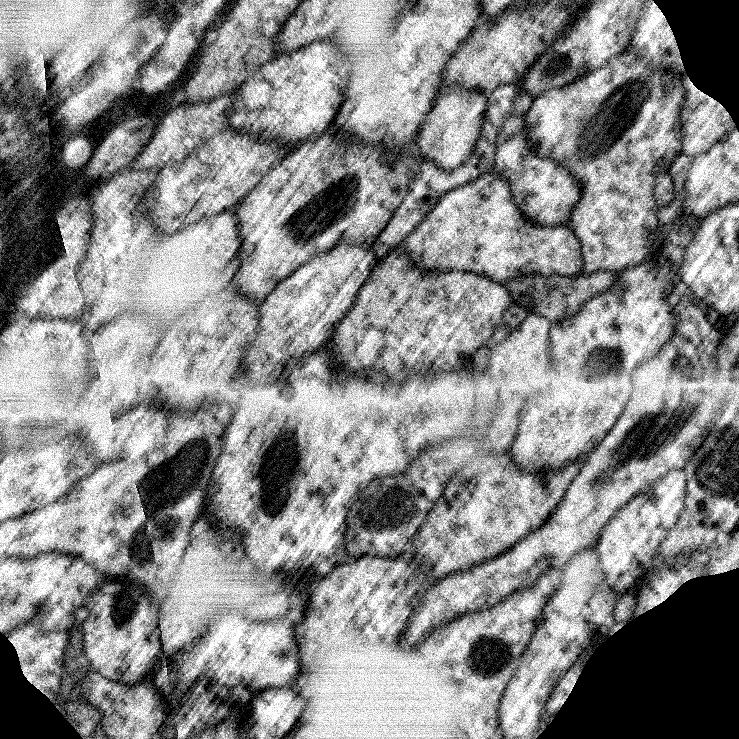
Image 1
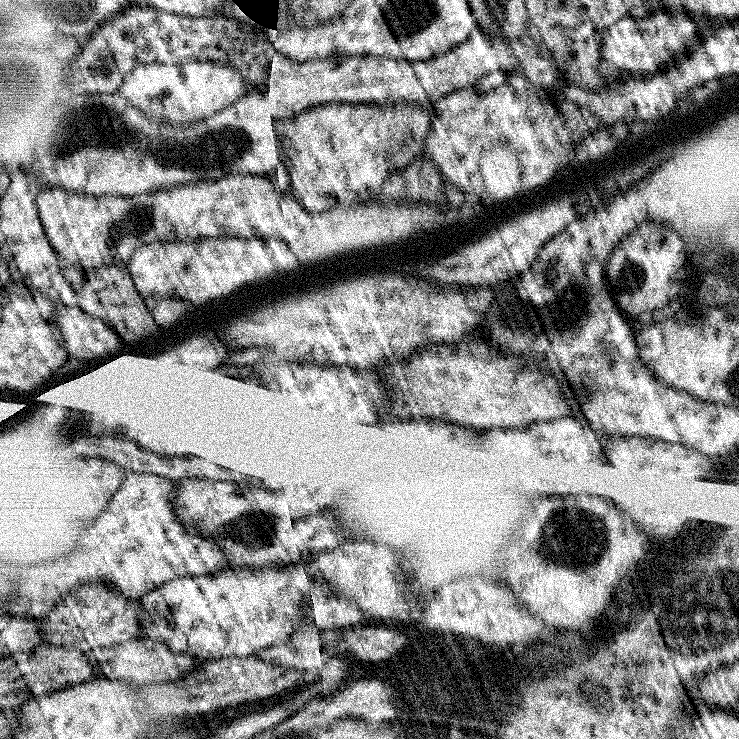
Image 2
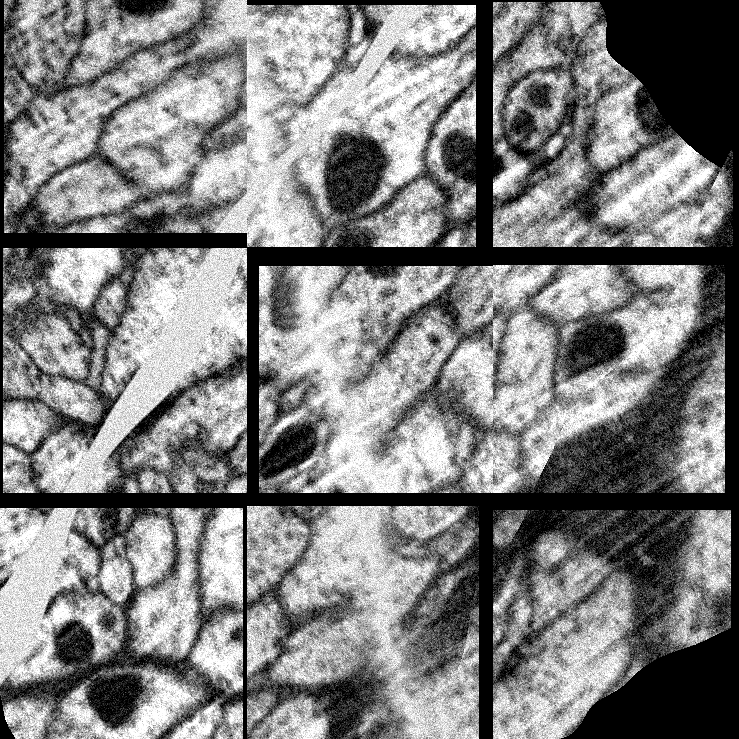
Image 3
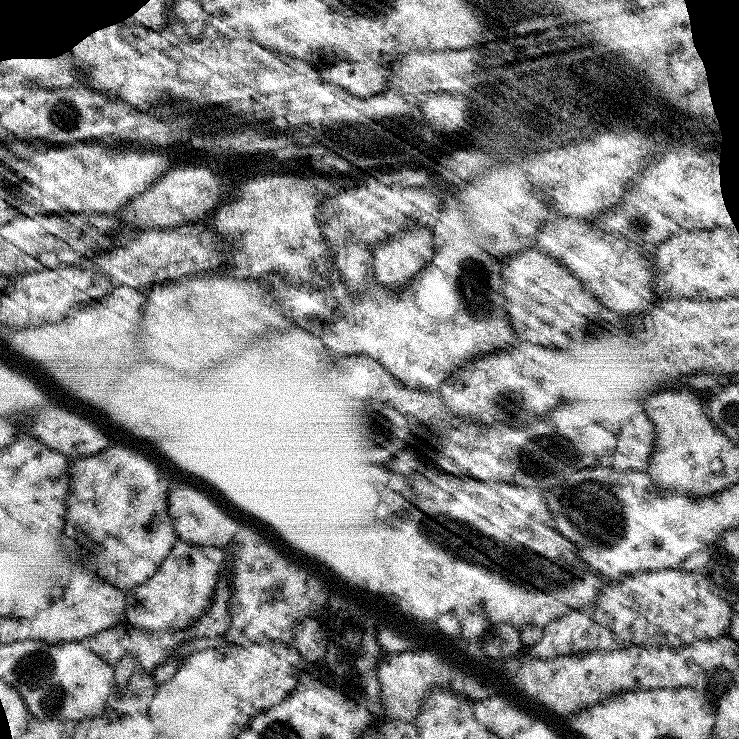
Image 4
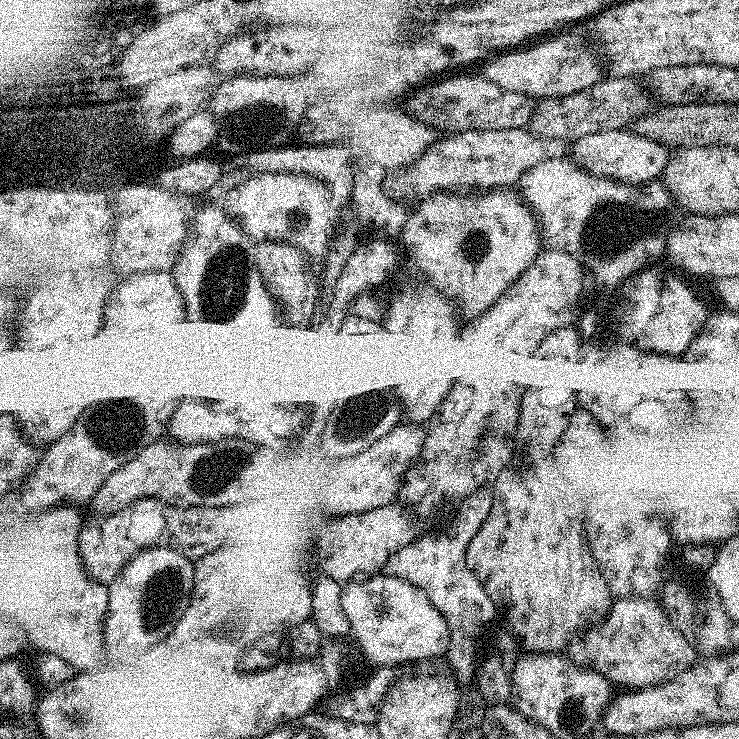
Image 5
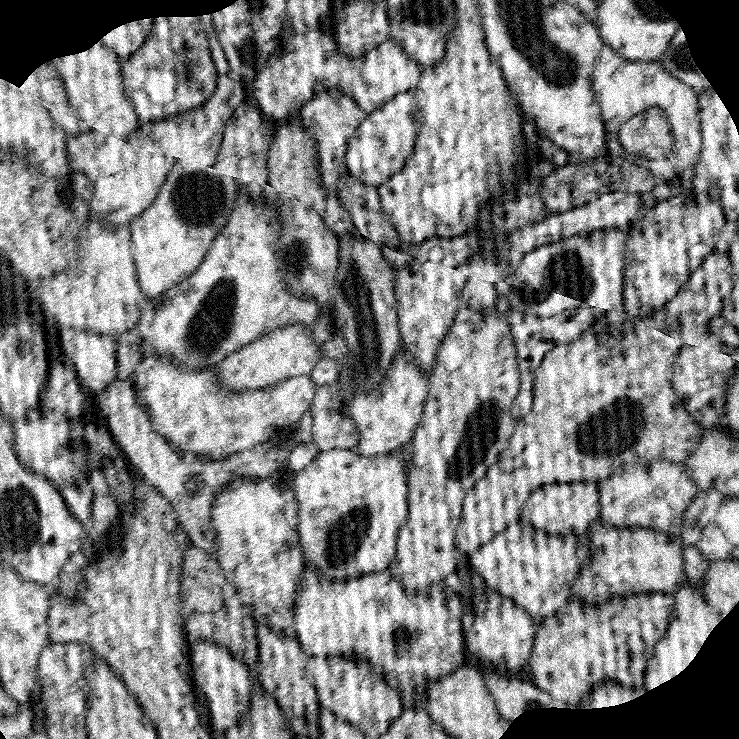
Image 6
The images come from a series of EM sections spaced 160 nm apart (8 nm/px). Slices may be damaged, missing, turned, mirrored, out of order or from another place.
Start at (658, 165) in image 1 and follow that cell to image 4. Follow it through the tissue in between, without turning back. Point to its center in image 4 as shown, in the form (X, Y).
(134, 535)

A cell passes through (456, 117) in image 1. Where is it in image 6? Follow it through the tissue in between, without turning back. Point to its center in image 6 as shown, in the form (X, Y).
(602, 400)

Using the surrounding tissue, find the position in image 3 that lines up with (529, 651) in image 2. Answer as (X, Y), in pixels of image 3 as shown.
(620, 416)

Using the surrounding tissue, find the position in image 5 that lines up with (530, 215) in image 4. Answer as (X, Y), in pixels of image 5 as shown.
(156, 236)

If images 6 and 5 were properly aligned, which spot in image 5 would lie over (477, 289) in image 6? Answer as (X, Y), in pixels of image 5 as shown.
(362, 546)

